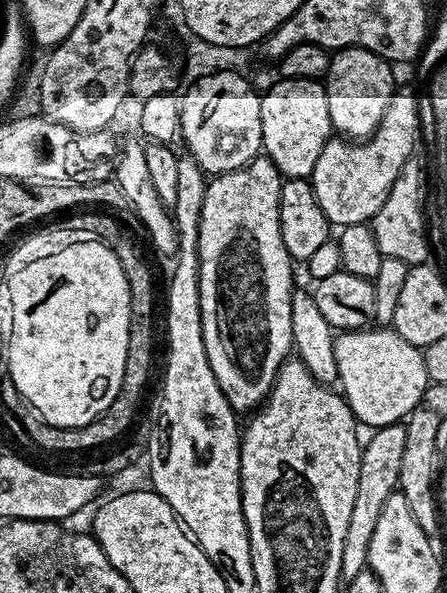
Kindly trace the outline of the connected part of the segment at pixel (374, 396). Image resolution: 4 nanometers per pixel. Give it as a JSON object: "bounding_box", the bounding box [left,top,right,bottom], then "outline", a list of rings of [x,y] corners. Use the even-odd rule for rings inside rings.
{"bounding_box":[333,325,430,429],"outline":[[[373,325],[368,329],[354,330],[354,331],[341,331],[333,340],[335,345],[335,361],[337,365],[337,378],[339,380],[340,394],[344,395],[346,403],[353,411],[354,417],[357,418],[358,424],[369,426],[369,429],[381,428],[389,426],[392,423],[401,423],[406,417],[412,413],[419,405],[419,401],[423,397],[423,393],[428,389],[430,380],[427,373],[427,367],[424,364],[424,357],[422,355],[422,348],[411,345],[411,341],[403,341],[403,337],[399,337],[399,333],[390,329],[385,325]]]}

